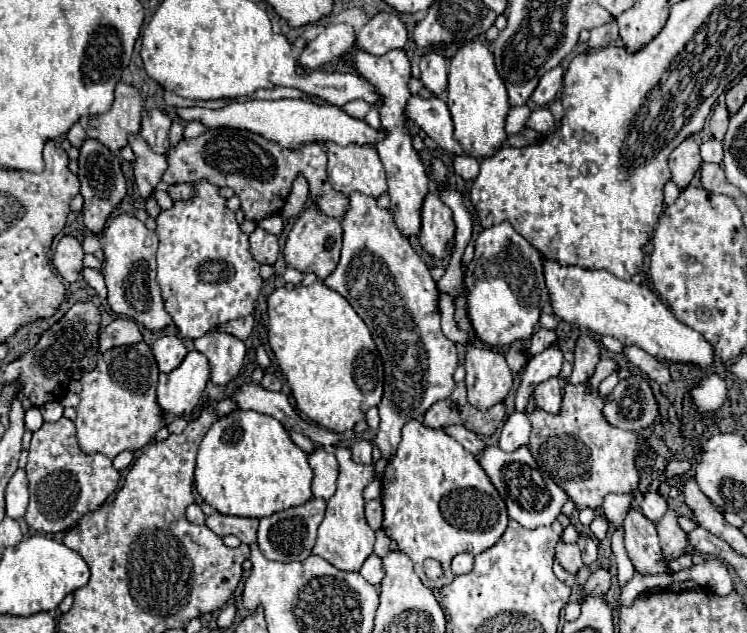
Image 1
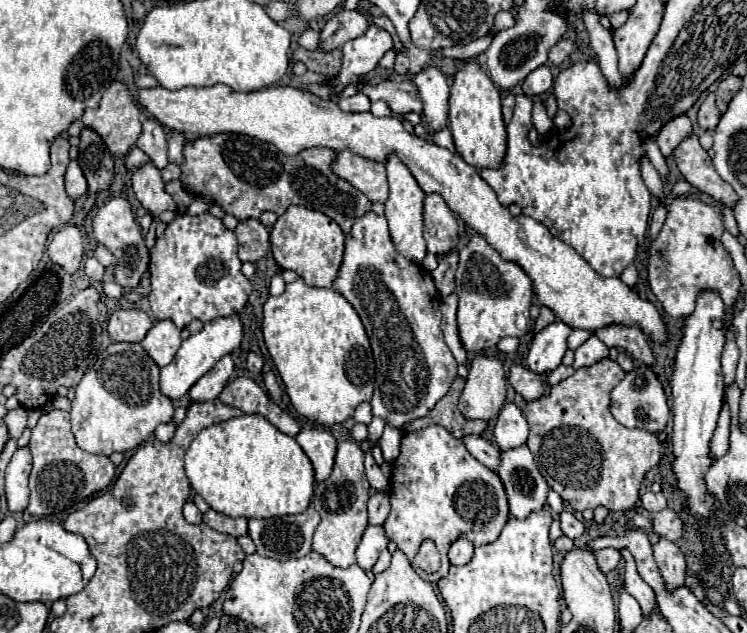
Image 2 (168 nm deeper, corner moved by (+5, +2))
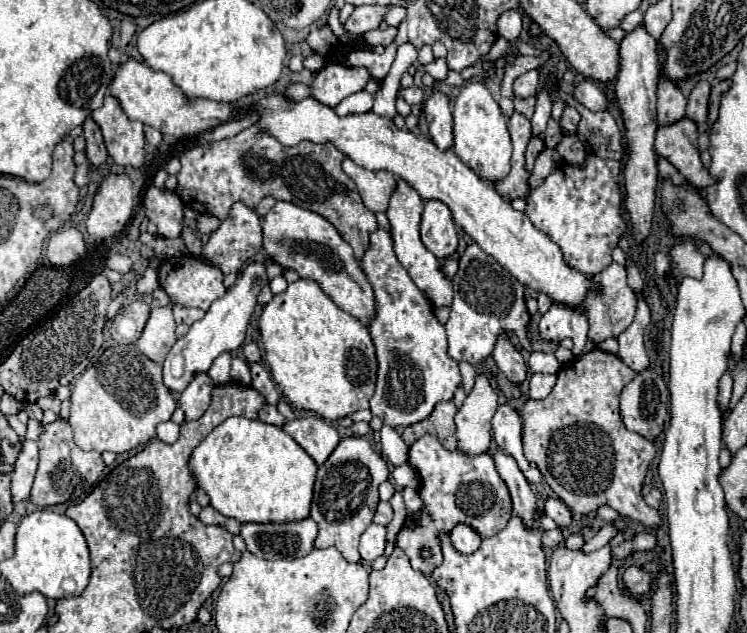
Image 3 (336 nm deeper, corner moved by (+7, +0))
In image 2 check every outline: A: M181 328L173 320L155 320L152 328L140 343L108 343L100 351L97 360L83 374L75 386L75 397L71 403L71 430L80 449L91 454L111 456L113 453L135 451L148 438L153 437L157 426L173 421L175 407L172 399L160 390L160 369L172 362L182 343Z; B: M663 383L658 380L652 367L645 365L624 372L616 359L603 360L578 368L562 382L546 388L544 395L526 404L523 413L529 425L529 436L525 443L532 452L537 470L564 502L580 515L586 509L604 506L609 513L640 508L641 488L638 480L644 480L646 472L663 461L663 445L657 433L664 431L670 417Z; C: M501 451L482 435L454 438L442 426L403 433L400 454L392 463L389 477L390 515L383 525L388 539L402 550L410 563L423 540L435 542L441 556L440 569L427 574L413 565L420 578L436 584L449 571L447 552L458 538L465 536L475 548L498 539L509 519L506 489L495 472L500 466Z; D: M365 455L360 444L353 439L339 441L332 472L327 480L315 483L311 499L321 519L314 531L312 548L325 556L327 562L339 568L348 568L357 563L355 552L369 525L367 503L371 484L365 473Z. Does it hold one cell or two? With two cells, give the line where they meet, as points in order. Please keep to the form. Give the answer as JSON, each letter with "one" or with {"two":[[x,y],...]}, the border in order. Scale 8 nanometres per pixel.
{"A":{"two":[[140,343],[149,357],[160,368]]},"B":{"two":[[627,373],[611,390],[610,413],[628,428],[645,429],[656,434]]},"C":{"two":[[462,439],[467,451],[477,461],[494,471]]},"D":"one"}

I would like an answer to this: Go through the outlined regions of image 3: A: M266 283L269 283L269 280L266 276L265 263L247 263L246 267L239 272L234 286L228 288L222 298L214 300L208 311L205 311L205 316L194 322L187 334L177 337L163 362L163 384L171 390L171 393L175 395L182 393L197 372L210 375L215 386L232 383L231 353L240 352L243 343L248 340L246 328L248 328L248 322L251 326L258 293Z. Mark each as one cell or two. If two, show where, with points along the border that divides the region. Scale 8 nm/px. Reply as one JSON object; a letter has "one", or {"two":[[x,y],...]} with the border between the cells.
{"A":{"two":[[230,353],[224,351],[211,364],[207,373]]}}

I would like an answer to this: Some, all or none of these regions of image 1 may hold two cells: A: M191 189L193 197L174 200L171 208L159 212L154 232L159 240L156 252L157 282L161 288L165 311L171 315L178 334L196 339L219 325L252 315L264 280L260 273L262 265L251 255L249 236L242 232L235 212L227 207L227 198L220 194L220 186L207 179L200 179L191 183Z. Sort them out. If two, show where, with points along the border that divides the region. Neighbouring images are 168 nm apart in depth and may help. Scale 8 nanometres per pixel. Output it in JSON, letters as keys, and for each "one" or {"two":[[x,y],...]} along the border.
{"A":"one"}

